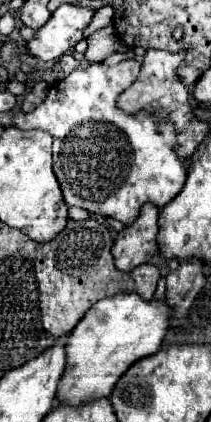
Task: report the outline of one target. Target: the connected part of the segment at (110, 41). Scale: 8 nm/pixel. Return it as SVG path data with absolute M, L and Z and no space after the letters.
M106 26L88 38L88 50L84 58L88 62L104 62L108 56L118 52L118 38L114 26Z

